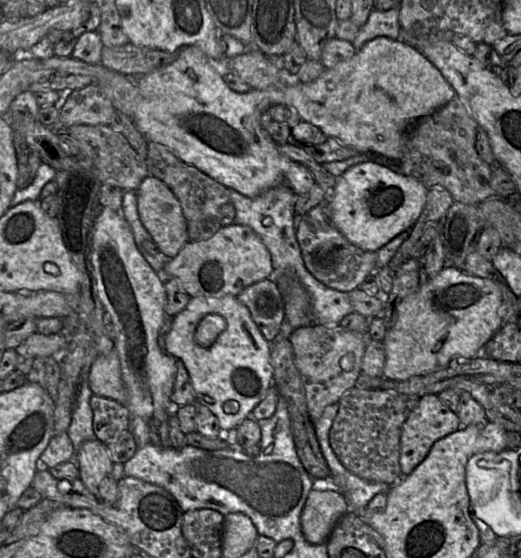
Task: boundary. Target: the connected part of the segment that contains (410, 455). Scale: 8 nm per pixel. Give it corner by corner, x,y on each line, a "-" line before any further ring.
427,394
421,397
402,427
399,458
401,474
403,476
410,475
426,458
436,441
458,431
460,426
458,415
445,406
437,395

